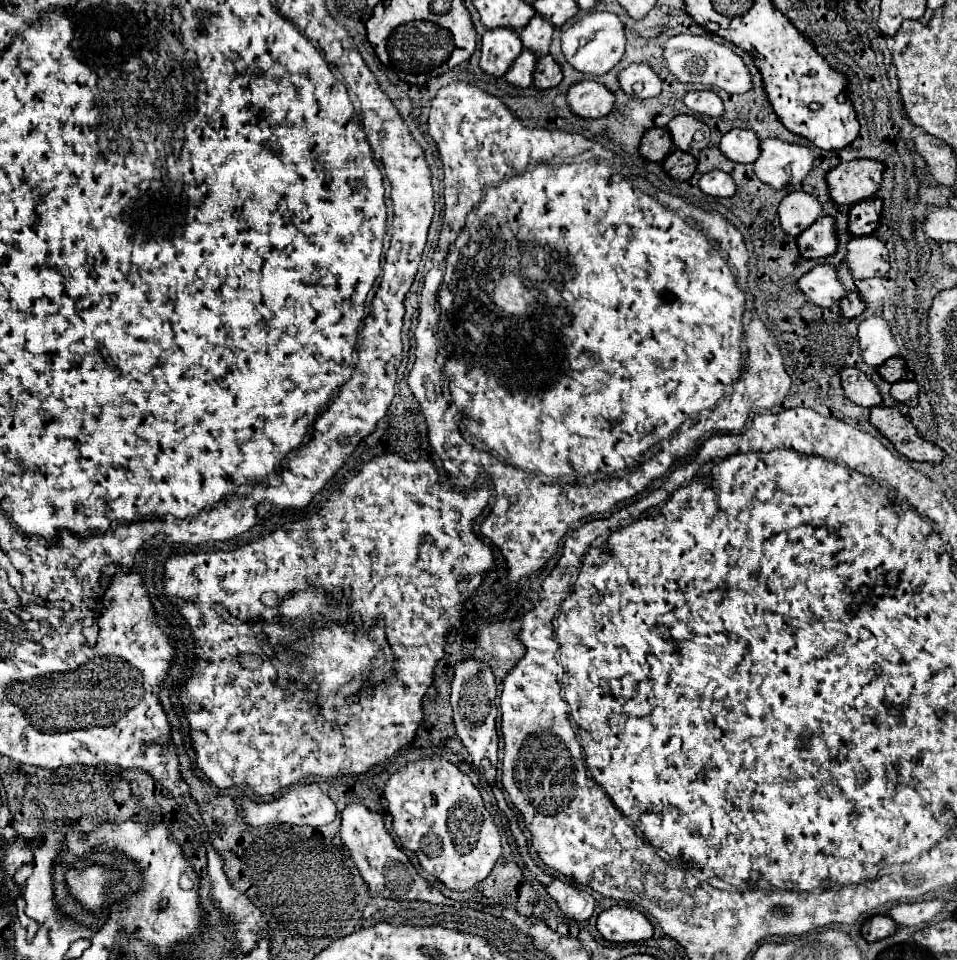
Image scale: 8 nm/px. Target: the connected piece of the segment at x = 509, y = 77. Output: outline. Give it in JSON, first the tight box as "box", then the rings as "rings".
{"box":[505,51,535,87],"rings":[[[523,51],[515,63],[511,65],[511,69],[505,73],[505,81],[513,87],[529,87],[533,83],[533,69],[535,69],[535,55],[527,55],[527,51]]]}

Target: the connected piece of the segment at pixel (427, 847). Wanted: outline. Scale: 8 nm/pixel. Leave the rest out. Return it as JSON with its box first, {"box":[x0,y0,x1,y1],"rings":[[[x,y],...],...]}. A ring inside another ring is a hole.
{"box":[385,757,501,891],"rings":[[[427,757],[393,773],[385,785],[387,809],[401,845],[413,851],[425,873],[453,891],[469,891],[487,879],[501,855],[501,837],[471,779],[445,757]]]}

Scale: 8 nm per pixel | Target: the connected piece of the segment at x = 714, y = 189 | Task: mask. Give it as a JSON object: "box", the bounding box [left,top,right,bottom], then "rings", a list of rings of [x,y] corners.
{"box":[699,171,735,197],"rings":[[[709,171],[699,179],[699,189],[709,197],[731,197],[735,193],[735,181],[723,171]]]}

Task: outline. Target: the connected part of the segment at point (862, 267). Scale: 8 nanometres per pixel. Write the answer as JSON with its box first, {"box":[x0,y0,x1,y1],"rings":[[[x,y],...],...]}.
{"box":[847,237,889,279],"rings":[[[859,237],[847,243],[847,267],[853,279],[883,277],[889,271],[887,249],[877,237]]]}

